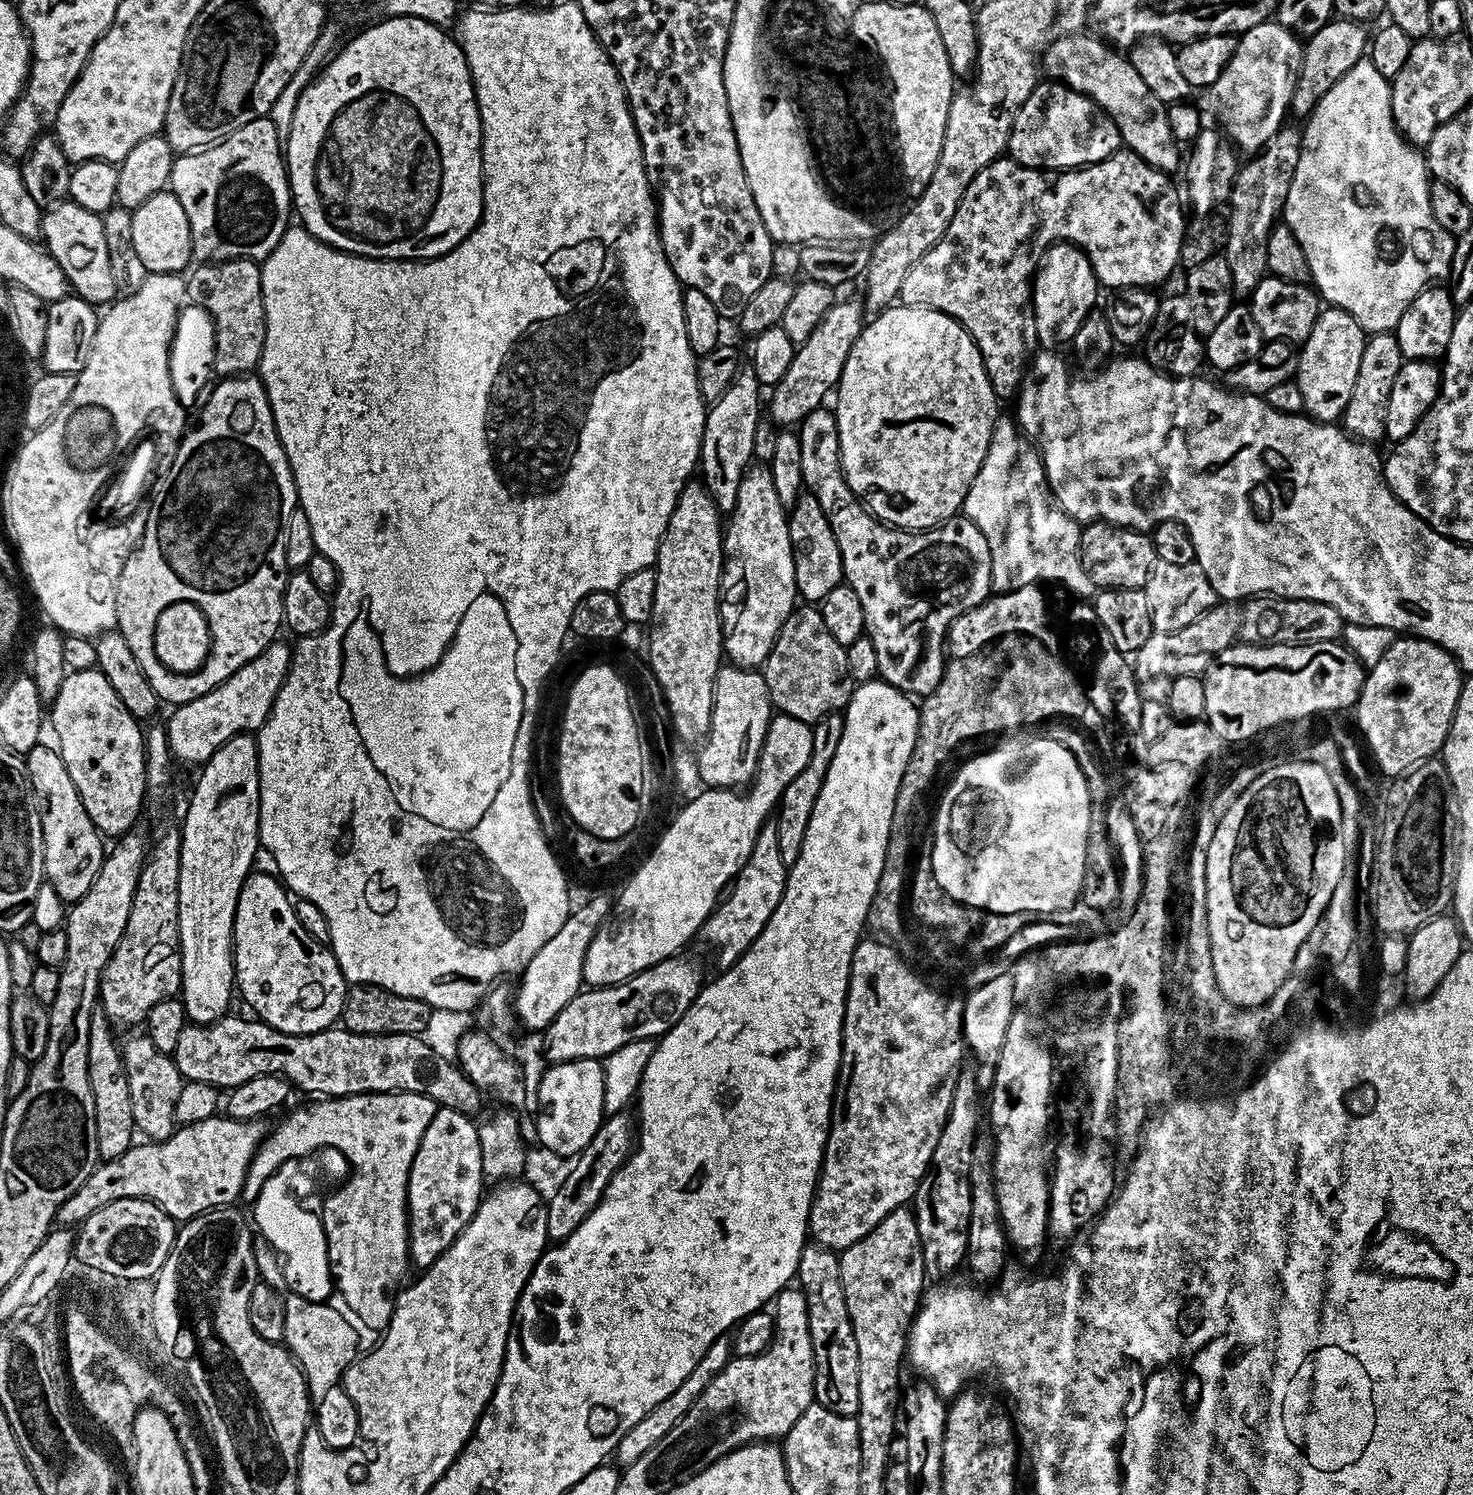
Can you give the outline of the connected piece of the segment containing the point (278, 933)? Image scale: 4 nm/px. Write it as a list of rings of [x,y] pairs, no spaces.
[[[259,870],[244,879],[242,890],[236,903],[236,917],[232,931],[232,950],[236,962],[236,988],[250,1006],[254,1006],[256,1016],[264,1023],[282,1030],[286,1034],[310,1034],[324,1028],[333,1027],[340,1020],[344,1008],[344,995],[349,990],[336,955],[327,943],[319,944],[304,929],[300,916],[296,913],[293,897],[275,875],[267,876]]]

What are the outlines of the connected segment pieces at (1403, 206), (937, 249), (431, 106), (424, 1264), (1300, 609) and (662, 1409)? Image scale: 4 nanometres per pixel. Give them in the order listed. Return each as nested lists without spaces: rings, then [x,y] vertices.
[[[1367,58],[1360,60],[1330,90],[1326,90],[1326,95],[1322,97],[1322,102],[1307,117],[1302,131],[1304,141],[1302,142],[1302,154],[1298,158],[1298,170],[1294,170],[1294,182],[1290,182],[1290,194],[1284,203],[1282,213],[1283,223],[1288,225],[1290,230],[1294,230],[1294,238],[1298,238],[1298,246],[1302,246],[1302,254],[1306,254],[1306,262],[1310,262],[1311,283],[1318,293],[1321,301],[1325,305],[1333,308],[1346,310],[1358,322],[1358,326],[1364,328],[1365,333],[1392,332],[1406,314],[1406,306],[1418,298],[1418,294],[1423,288],[1429,287],[1433,282],[1449,275],[1452,271],[1452,259],[1456,249],[1457,237],[1451,236],[1444,227],[1434,218],[1432,207],[1430,206],[1430,173],[1425,153],[1419,147],[1413,146],[1404,139],[1404,136],[1396,128],[1394,114],[1392,113],[1392,85],[1382,74],[1378,74],[1374,62]]]
[[[1117,150],[1105,160],[1099,160],[1097,164],[1085,164],[1083,168],[1075,170],[1041,170],[1039,168],[1024,168],[1016,160],[1001,158],[990,162],[990,166],[982,169],[966,186],[966,194],[958,202],[958,210],[954,210],[954,218],[950,218],[950,226],[946,226],[946,234],[918,262],[914,262],[910,274],[902,282],[898,300],[904,306],[923,306],[925,308],[937,308],[939,312],[945,312],[950,318],[957,320],[970,334],[970,338],[978,346],[982,354],[982,362],[986,366],[986,374],[990,378],[990,386],[997,398],[1015,397],[1019,393],[1021,384],[1024,383],[1024,373],[1027,372],[1029,363],[1034,355],[1034,317],[1032,315],[1032,281],[1036,269],[1040,266],[1040,258],[1046,249],[1053,244],[1067,242],[1076,245],[1088,255],[1090,266],[1094,270],[1097,281],[1105,284],[1105,289],[1117,288],[1152,288],[1160,284],[1172,271],[1177,271],[1180,262],[1180,247],[1184,241],[1184,229],[1186,227],[1186,215],[1180,209],[1182,196],[1176,193],[1172,185],[1173,177],[1166,172],[1159,172],[1157,168],[1151,168],[1138,154],[1127,150]]]
[[[389,16],[381,21],[381,24],[372,24],[369,28],[362,29],[344,49],[341,47],[323,65],[315,79],[303,85],[304,93],[297,98],[296,105],[292,108],[288,132],[286,128],[288,185],[292,188],[295,215],[300,215],[299,223],[307,228],[311,236],[316,236],[324,243],[331,244],[342,252],[372,256],[375,260],[434,260],[459,246],[480,223],[484,209],[480,111],[476,105],[472,75],[464,51],[445,29],[430,22],[422,22],[422,18]]]
[[[437,1107],[434,1118],[430,1118],[430,1126],[426,1126],[426,1134],[422,1134],[422,1142],[418,1146],[418,1154],[414,1154],[414,1162],[408,1171],[408,1255],[415,1267],[417,1264],[417,1269],[423,1270],[430,1267],[459,1238],[460,1231],[472,1221],[474,1214],[478,1210],[482,1193],[486,1188],[486,1181],[482,1174],[482,1150],[478,1150],[478,1134],[476,1130],[477,1125],[474,1123],[473,1117],[464,1116],[453,1108]]]
[[[1261,594],[1245,599],[1239,639],[1245,644],[1313,644],[1339,641],[1344,634],[1344,615],[1334,606],[1317,600],[1290,600],[1286,596]]]
[[[727,1335],[719,1336],[706,1350],[706,1354],[702,1354],[698,1366],[694,1366],[694,1370],[686,1378],[686,1382],[682,1382],[682,1386],[678,1386],[678,1390],[674,1390],[674,1394],[670,1394],[669,1398],[663,1399],[650,1414],[642,1418],[623,1435],[614,1453],[615,1463],[622,1468],[633,1465],[641,1456],[646,1454],[647,1450],[650,1450],[651,1446],[660,1442],[673,1429],[673,1426],[689,1412],[690,1406],[700,1397],[702,1390],[706,1390],[708,1383],[727,1366],[733,1356],[733,1341]]]

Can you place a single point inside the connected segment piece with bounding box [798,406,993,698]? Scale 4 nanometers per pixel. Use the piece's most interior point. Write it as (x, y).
(912, 584)

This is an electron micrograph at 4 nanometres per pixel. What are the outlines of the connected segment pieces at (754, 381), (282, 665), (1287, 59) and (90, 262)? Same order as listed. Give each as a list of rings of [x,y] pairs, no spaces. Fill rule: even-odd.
[[[751,366],[741,367],[722,398],[711,401],[704,417],[704,433],[700,439],[698,476],[714,498],[721,513],[730,514],[738,502],[738,486],[753,463],[755,426],[762,419],[762,386]]]
[[[280,643],[266,646],[258,658],[230,674],[226,682],[173,711],[176,713],[166,720],[168,745],[179,763],[181,760],[184,764],[202,766],[230,738],[255,733],[264,725],[286,674],[292,669],[292,648]]]
[[[1265,22],[1254,26],[1237,39],[1234,54],[1226,70],[1222,70],[1218,82],[1212,84],[1210,95],[1216,99],[1216,116],[1221,124],[1219,127],[1241,153],[1255,154],[1262,151],[1266,142],[1270,142],[1270,138],[1274,138],[1276,131],[1285,123],[1284,115],[1287,117],[1290,112],[1294,86],[1303,57],[1301,37],[1289,28],[1283,28],[1279,22]]]
[[[65,202],[44,212],[42,243],[58,262],[68,279],[71,291],[93,306],[108,306],[117,299],[114,273],[110,271],[110,254],[106,251],[106,233],[102,231],[101,213],[82,210],[82,206]]]

